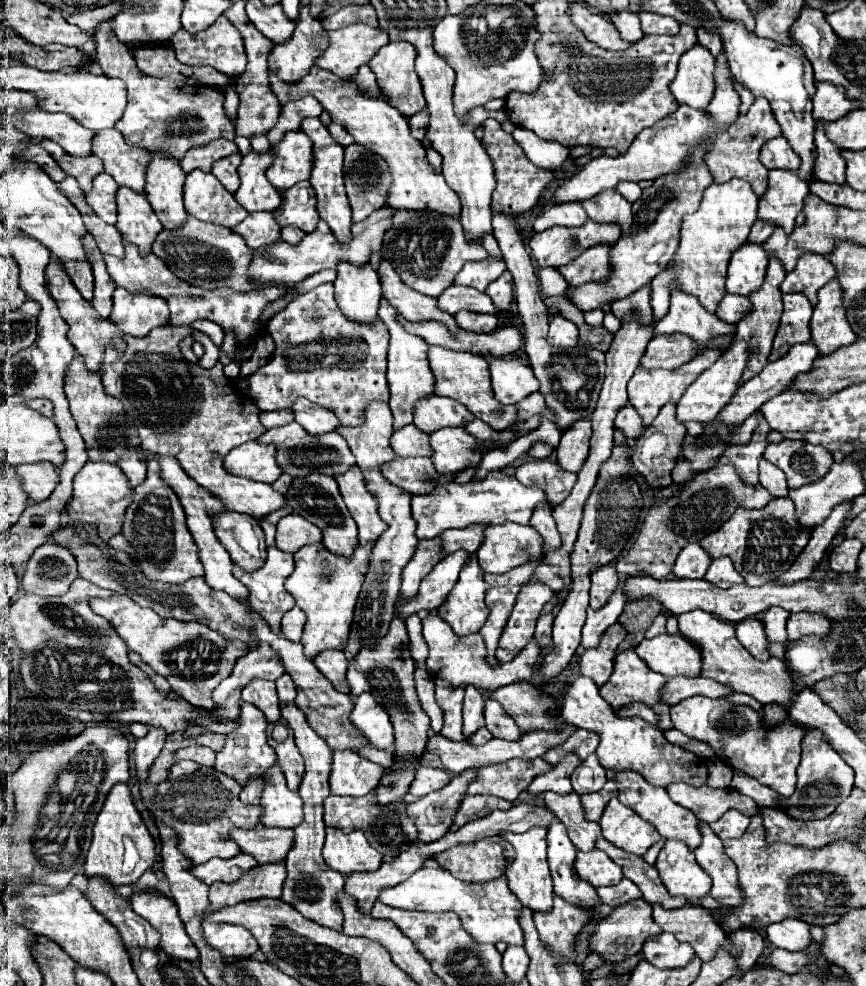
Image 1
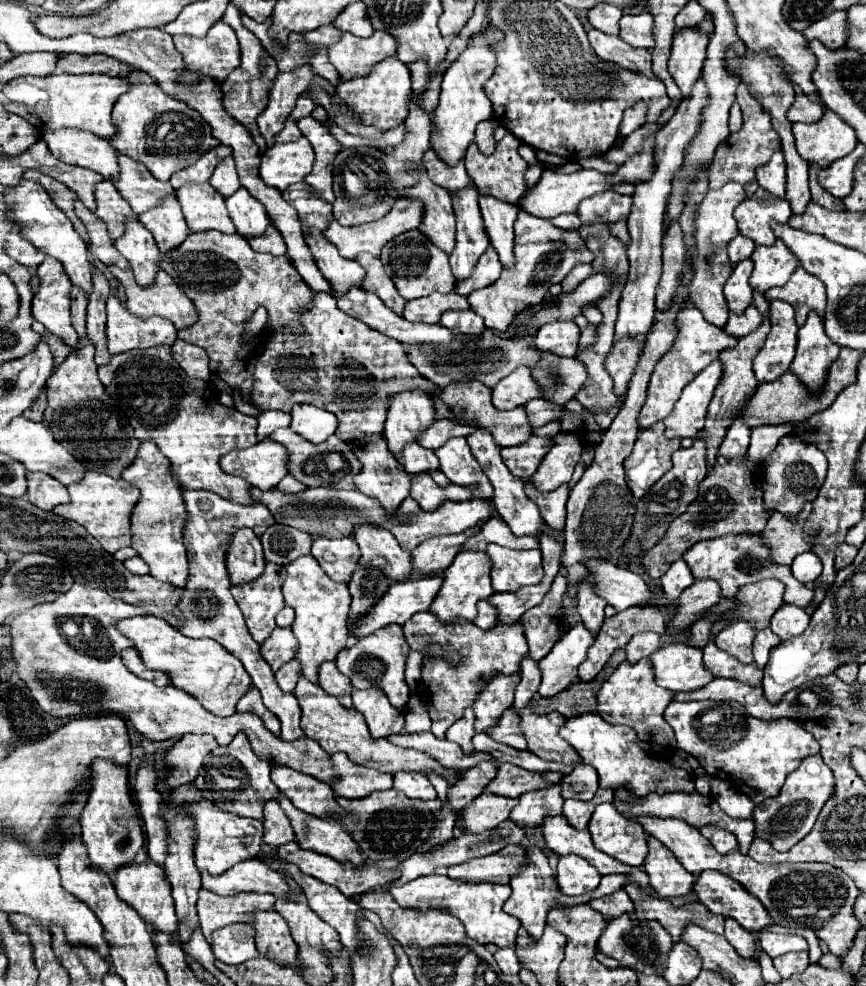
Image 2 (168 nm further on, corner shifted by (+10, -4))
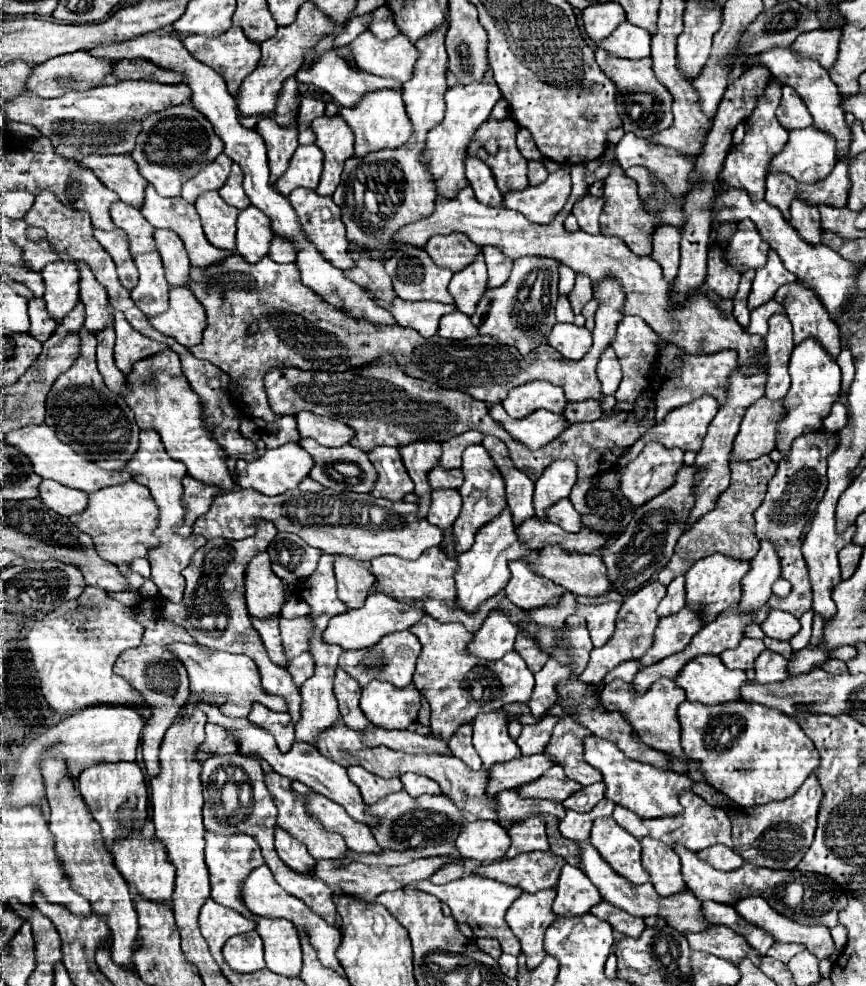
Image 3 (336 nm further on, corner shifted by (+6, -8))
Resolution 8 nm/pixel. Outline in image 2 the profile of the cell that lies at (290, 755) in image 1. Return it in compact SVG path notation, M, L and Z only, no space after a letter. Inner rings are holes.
M273 764L271 780L277 784L279 792L283 792L293 802L295 808L307 814L319 818L329 818L331 812L341 814L341 808L335 804L333 790L313 776L301 774L285 764Z

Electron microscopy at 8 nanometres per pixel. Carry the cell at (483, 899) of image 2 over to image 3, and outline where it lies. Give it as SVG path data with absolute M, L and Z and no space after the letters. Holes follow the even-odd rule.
M469 874L469 876L463 876L459 880L453 880L449 884L443 884L443 886L435 886L431 884L429 880L423 880L423 882L417 882L413 884L417 890L423 890L427 894L433 894L435 898L439 898L443 904L447 904L453 912L453 918L457 922L465 922L471 926L473 930L473 936L475 938L495 938L499 940L501 948L505 954L513 954L517 956L521 952L519 948L519 940L513 936L511 928L507 926L505 922L505 912L507 908L523 894L521 888L517 886L507 886L507 884L501 884L497 880L489 880L489 878L481 878L477 874Z

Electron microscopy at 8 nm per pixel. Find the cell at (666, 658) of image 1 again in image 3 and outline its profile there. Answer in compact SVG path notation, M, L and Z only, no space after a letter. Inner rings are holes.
M697 656L675 682L685 690L689 702L725 704L741 700L741 686L747 684L743 670L729 670L719 656Z

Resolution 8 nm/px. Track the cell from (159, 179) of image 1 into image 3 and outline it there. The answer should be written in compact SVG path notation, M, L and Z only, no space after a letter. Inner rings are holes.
M155 230L155 242L157 242L157 250L163 258L163 266L165 266L165 276L171 288L179 288L179 286L187 286L189 282L189 256L185 252L183 242L177 238L177 234L169 232L169 230Z

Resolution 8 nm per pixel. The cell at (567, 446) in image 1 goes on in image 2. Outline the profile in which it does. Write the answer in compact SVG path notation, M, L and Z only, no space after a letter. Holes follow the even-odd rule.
M559 432L553 438L553 448L543 458L537 472L531 476L533 484L537 488L549 492L559 488L561 484L567 484L573 476L575 464L581 460L583 442L573 432Z

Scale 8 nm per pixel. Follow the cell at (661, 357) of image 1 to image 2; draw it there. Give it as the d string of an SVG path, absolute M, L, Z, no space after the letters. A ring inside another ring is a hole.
M635 336L631 340L629 338L619 340L605 360L605 368L613 378L615 394L621 398L629 390L629 380L631 380L633 372L637 370L643 346L645 346L645 336Z

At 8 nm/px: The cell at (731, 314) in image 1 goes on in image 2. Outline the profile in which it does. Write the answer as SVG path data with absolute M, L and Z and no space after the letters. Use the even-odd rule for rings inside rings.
M751 304L743 314L735 314L735 312L729 312L729 320L725 324L725 332L727 334L733 334L735 338L741 338L749 332L753 332L759 324L761 324L761 314L757 312L757 308Z

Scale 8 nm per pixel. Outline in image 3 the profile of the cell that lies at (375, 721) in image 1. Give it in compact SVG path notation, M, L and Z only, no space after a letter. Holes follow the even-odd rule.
M371 680L361 694L361 710L373 726L381 728L409 728L419 714L421 692L413 684L393 688L389 682Z

